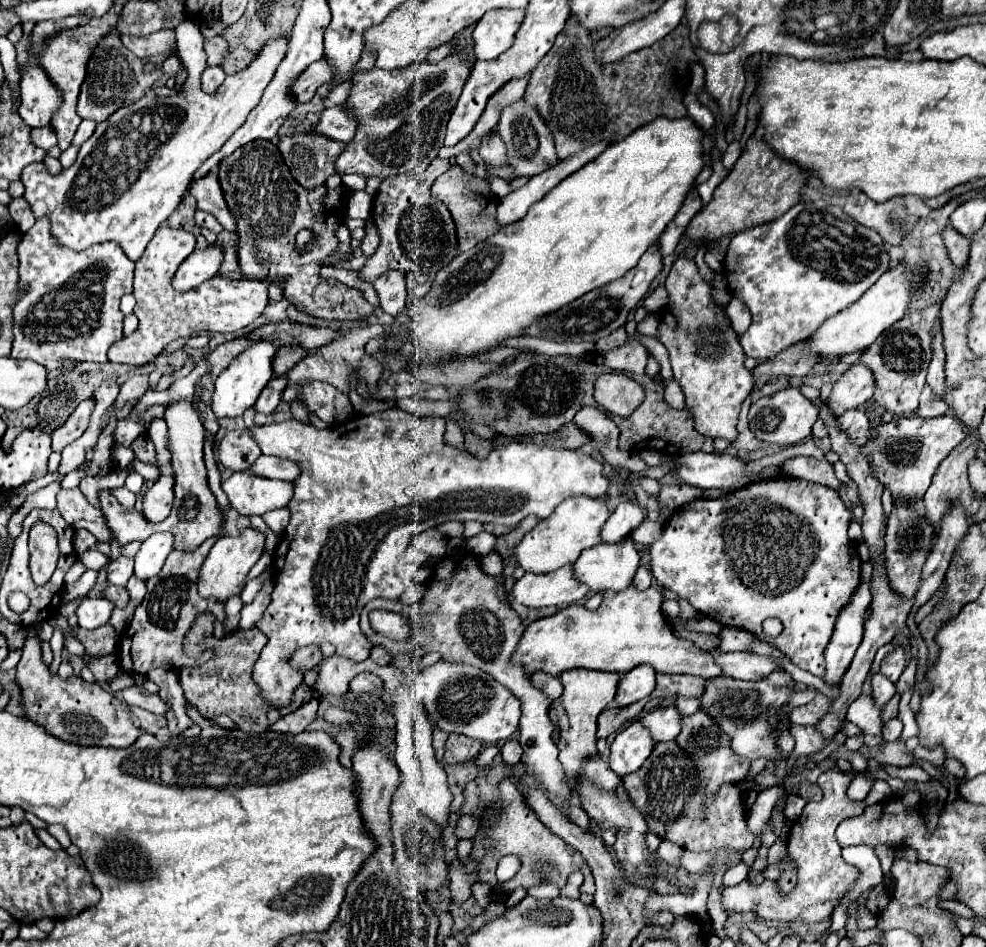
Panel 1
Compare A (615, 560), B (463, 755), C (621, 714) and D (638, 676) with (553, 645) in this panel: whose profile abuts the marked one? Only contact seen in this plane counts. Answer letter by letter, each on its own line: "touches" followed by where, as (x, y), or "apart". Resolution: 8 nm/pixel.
A: touches (616, 590)
B: apart
C: apart
D: touches (642, 664)

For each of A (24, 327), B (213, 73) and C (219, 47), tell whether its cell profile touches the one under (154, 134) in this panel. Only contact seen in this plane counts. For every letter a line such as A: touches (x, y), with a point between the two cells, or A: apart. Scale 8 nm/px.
A: touches (87, 247)
B: touches (201, 82)
C: touches (205, 52)

